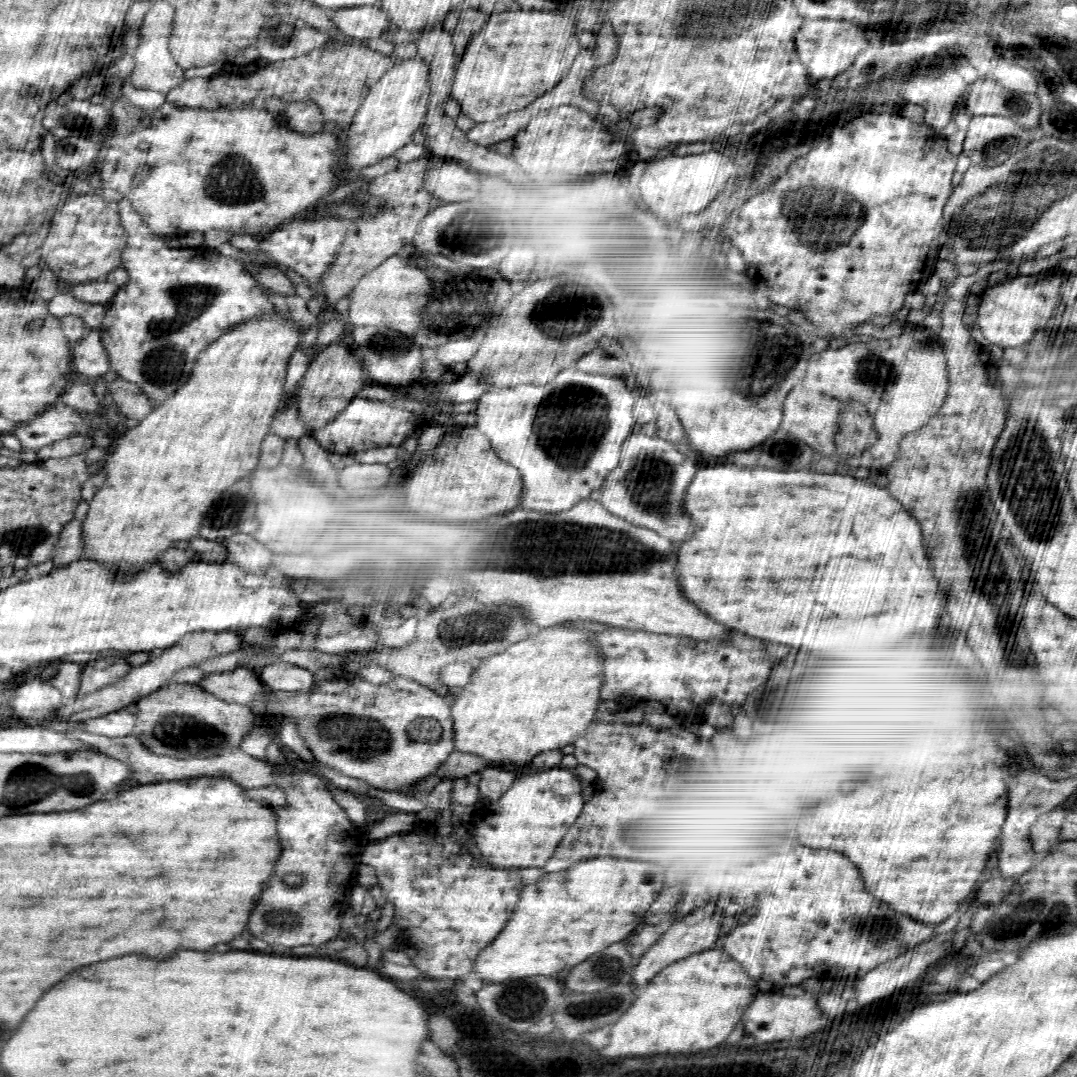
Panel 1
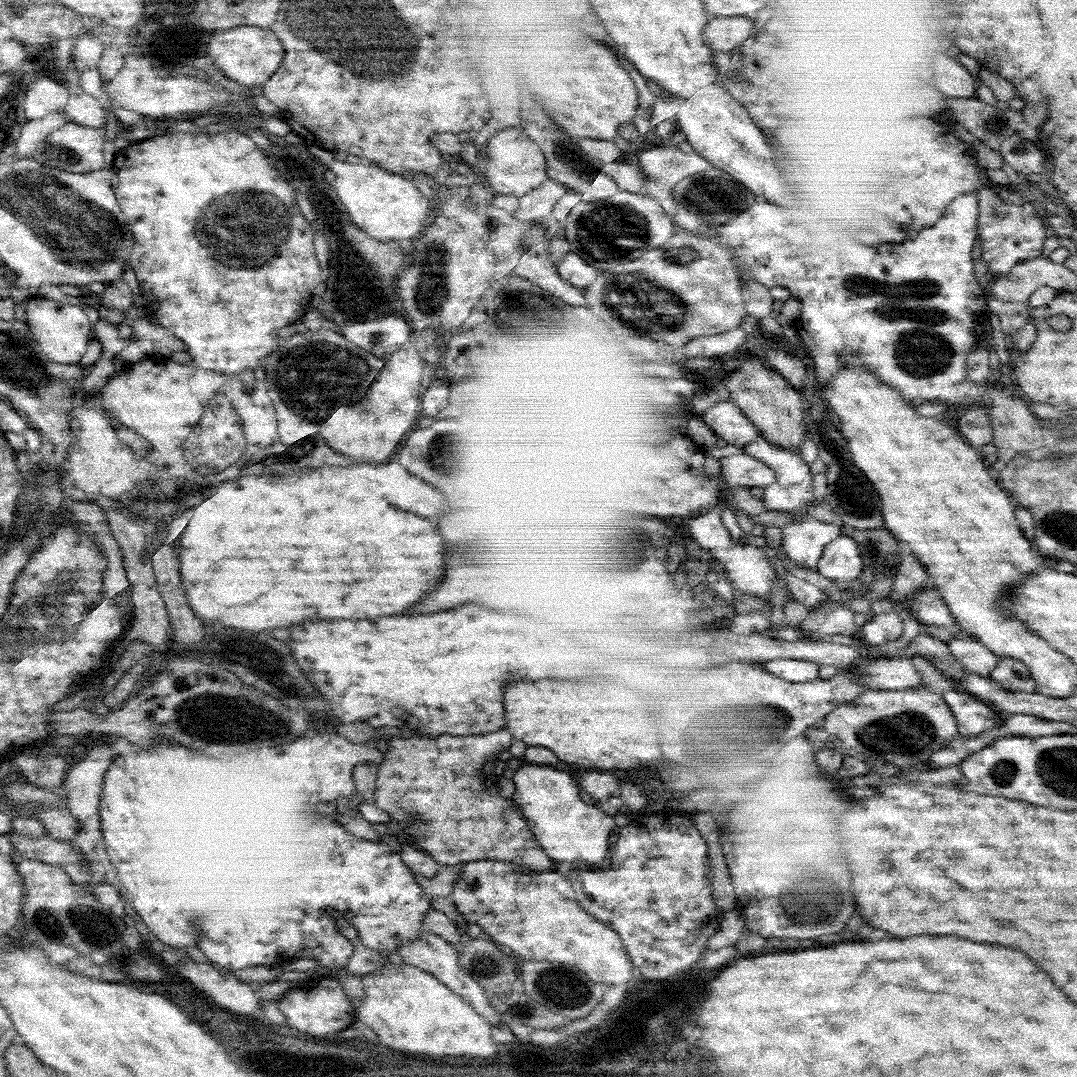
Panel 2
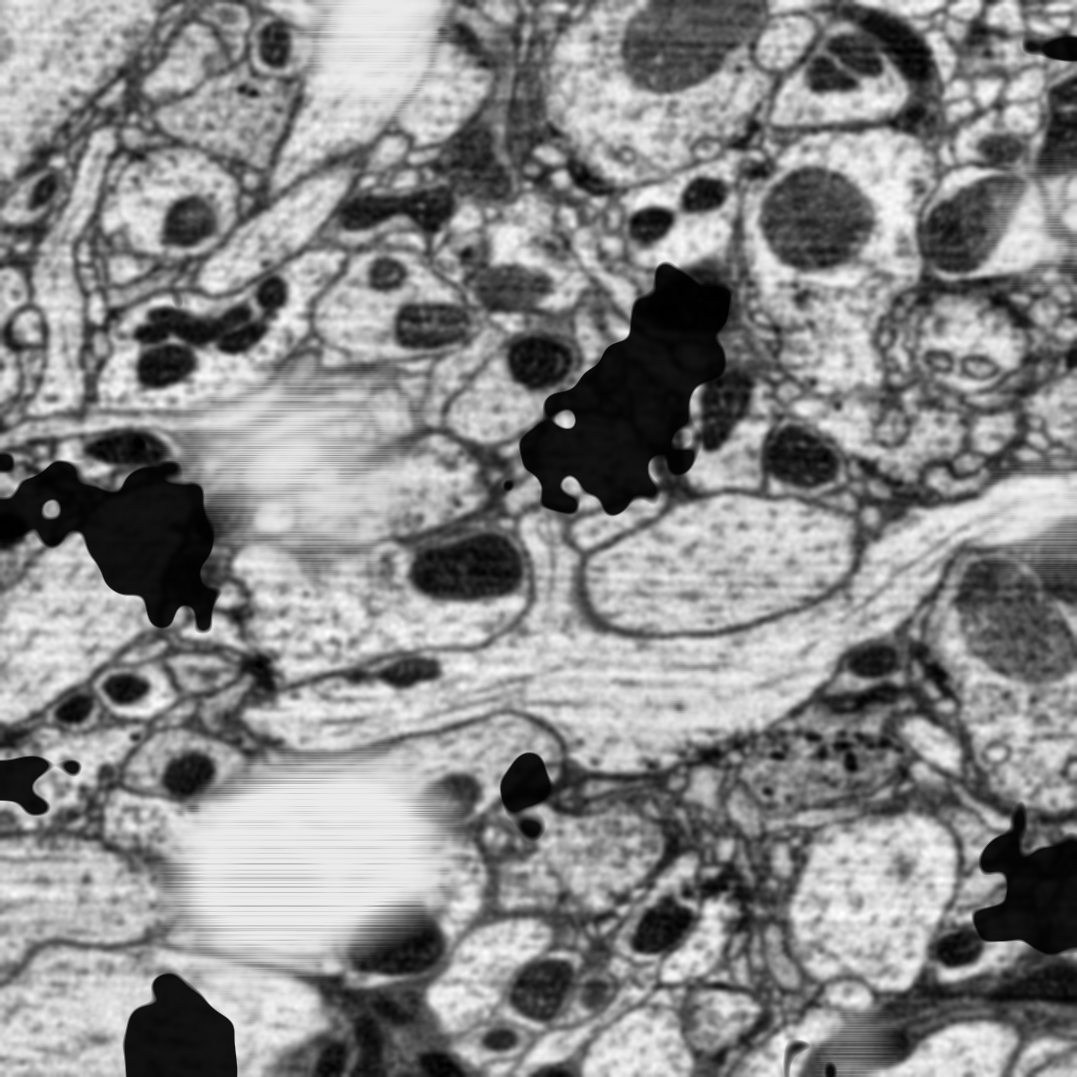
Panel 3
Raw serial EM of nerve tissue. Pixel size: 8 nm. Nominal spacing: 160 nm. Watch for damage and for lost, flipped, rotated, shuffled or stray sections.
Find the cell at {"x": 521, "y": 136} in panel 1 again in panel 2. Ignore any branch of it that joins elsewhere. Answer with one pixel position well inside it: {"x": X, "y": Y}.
{"x": 516, "y": 165}

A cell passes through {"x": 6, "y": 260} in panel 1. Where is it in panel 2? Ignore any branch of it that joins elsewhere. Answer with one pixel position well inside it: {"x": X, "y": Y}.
{"x": 1024, "y": 279}

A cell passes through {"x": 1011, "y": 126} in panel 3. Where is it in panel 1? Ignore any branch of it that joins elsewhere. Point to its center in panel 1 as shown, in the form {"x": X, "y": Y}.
{"x": 1019, "y": 81}

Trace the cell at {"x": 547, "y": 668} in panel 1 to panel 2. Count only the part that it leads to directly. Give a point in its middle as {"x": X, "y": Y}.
{"x": 604, "y": 727}

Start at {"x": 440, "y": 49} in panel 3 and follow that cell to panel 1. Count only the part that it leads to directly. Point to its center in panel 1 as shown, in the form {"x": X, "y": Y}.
{"x": 518, "y": 56}

